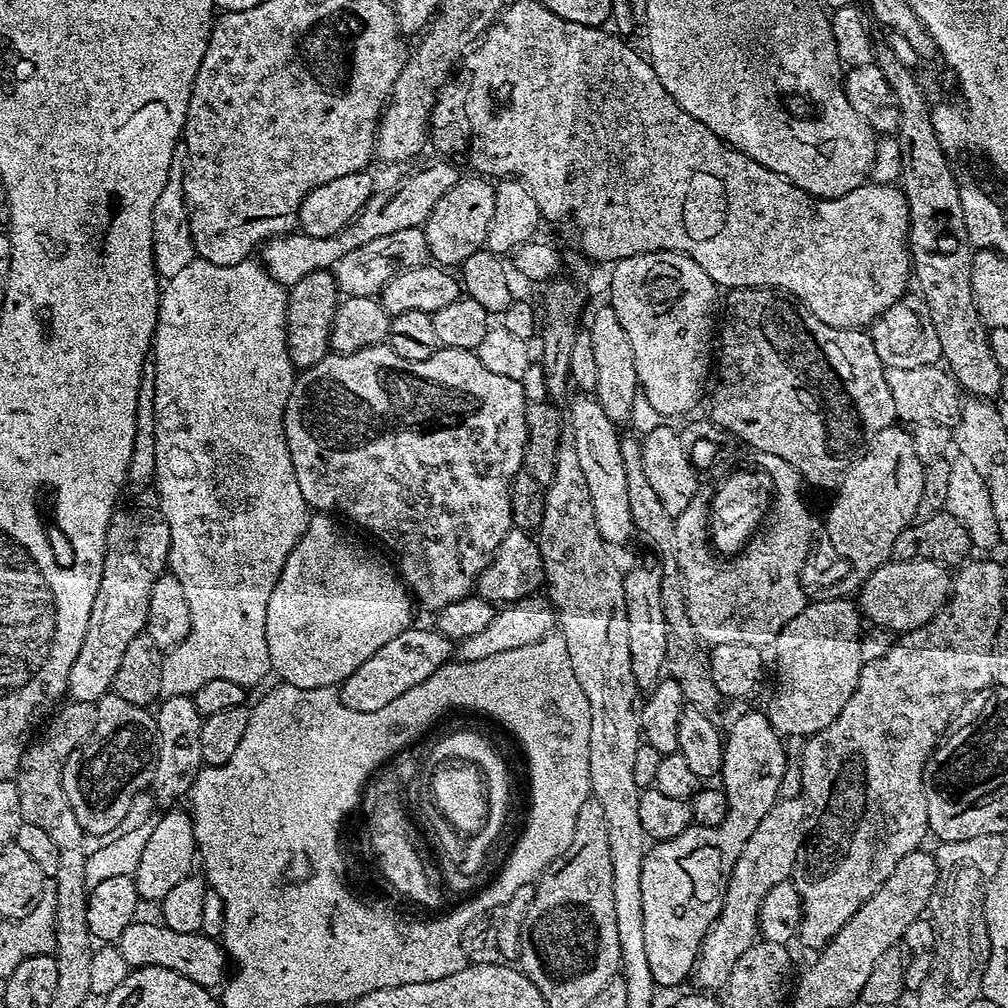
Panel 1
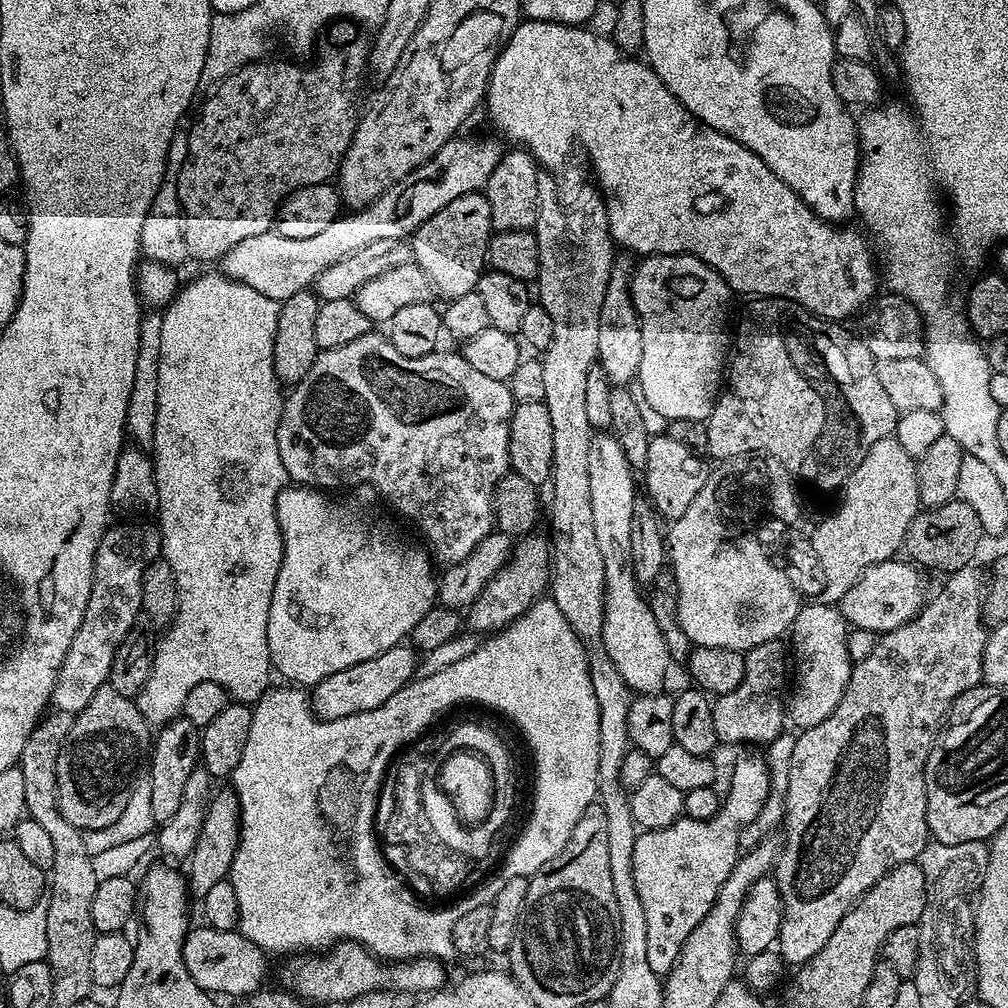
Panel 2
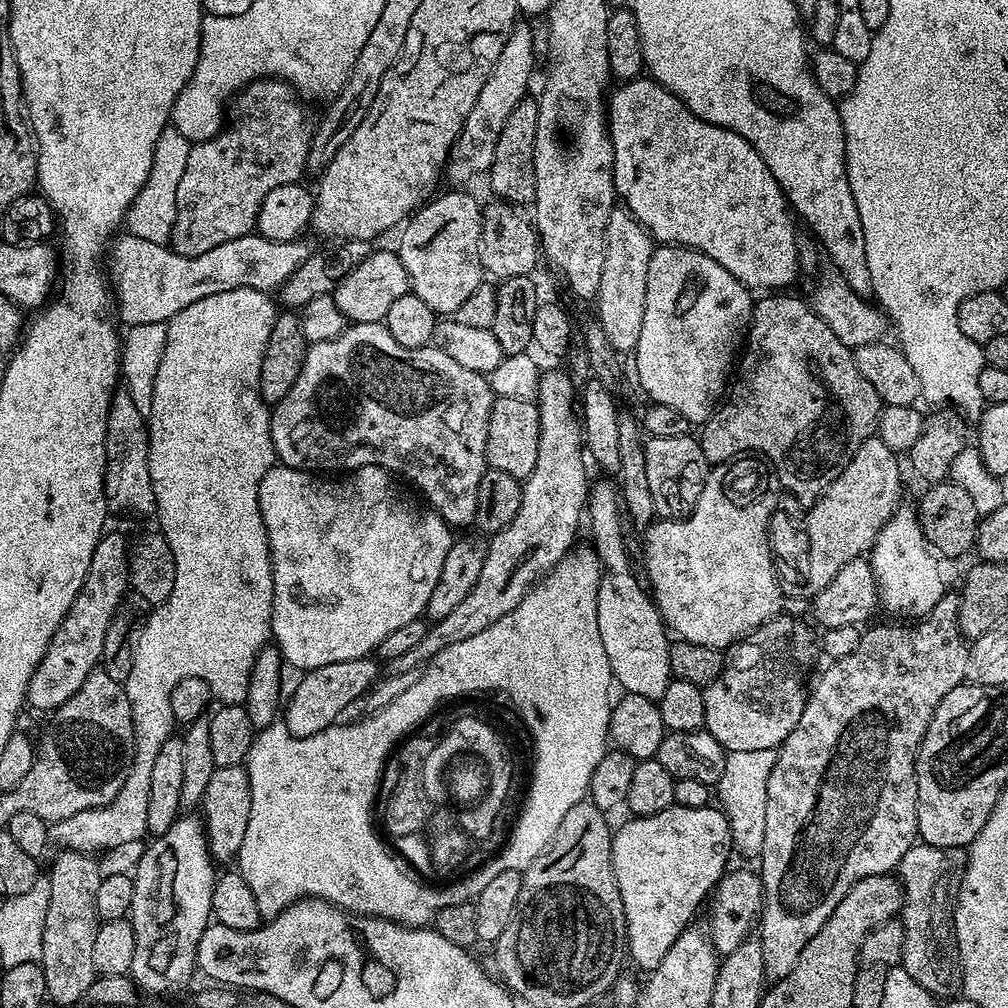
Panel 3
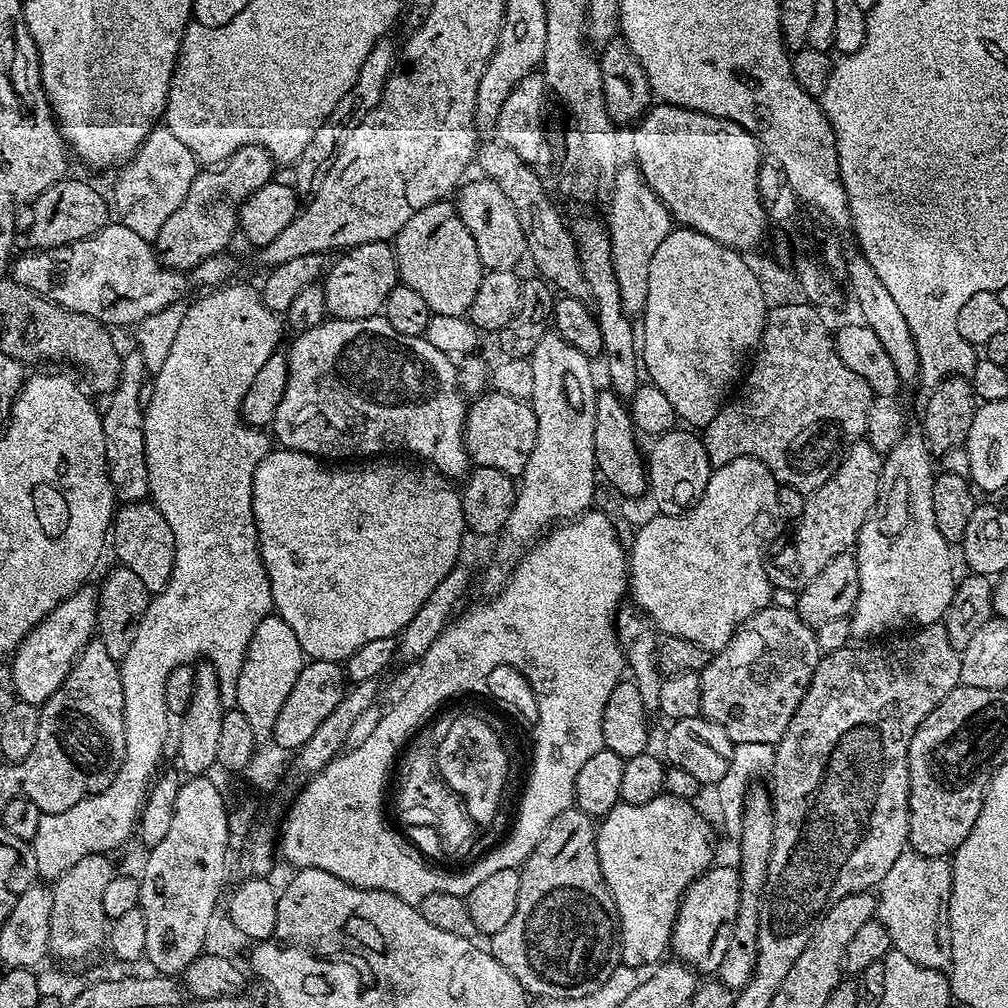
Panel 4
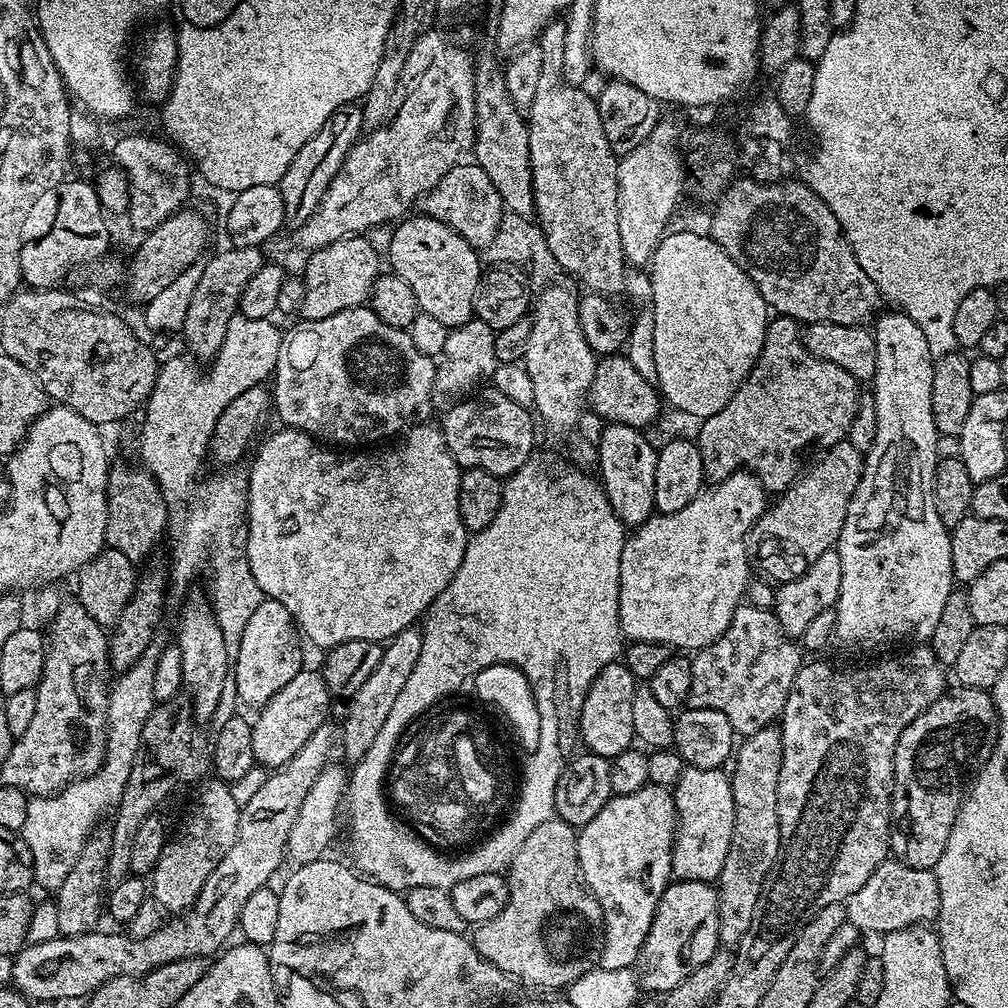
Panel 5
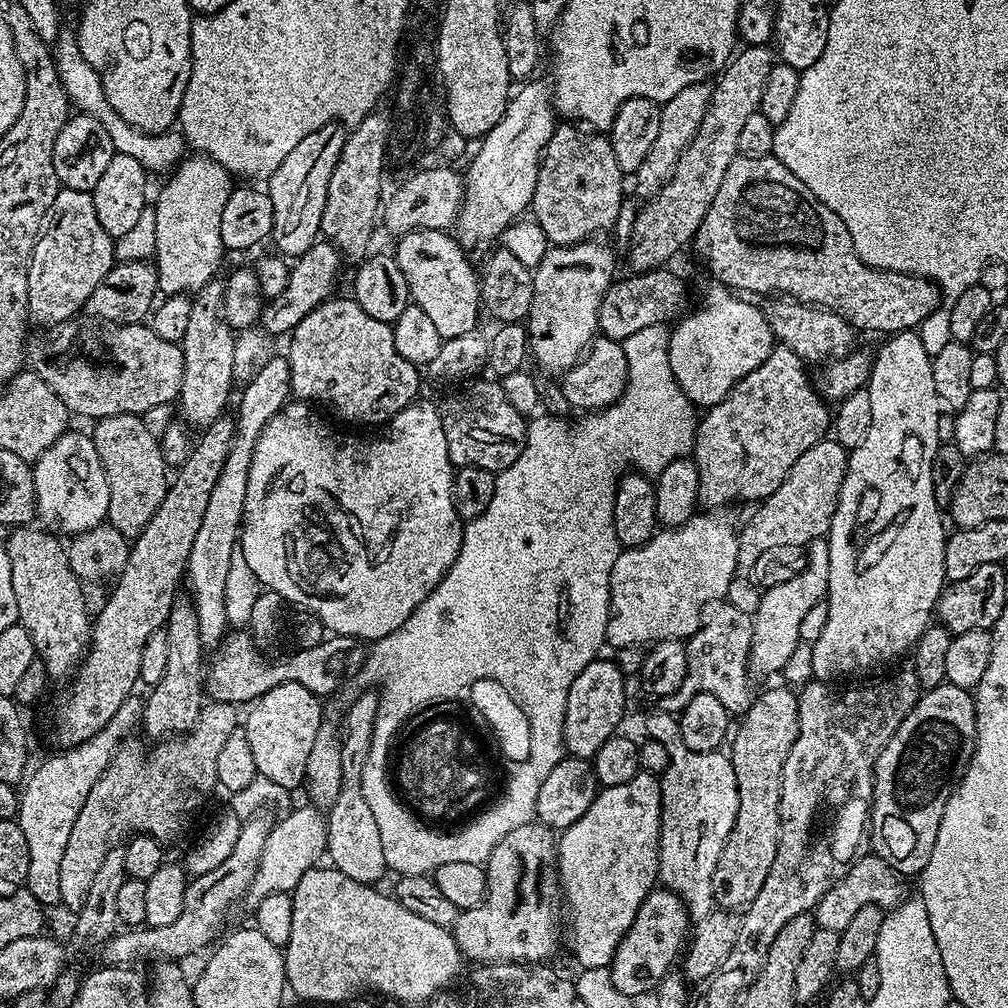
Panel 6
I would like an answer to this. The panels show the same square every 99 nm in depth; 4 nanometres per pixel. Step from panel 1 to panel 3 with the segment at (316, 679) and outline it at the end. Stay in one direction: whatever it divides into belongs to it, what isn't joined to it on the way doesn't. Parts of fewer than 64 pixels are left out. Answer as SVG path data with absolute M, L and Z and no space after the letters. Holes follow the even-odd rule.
M274 466L262 478L258 490L258 506L262 510L262 522L266 526L268 545L272 551L272 573L274 574L274 602L272 603L271 639L283 657L283 663L307 670L318 666L330 666L330 662L350 662L354 658L371 657L386 638L394 630L406 626L406 622L414 622L425 615L430 594L434 594L434 586L438 586L438 574L442 574L442 565L446 562L446 554L450 554L450 546L454 539L453 529L436 513L433 508L411 504L399 488L397 477L393 473L378 466L366 466L355 469L349 480L341 484L331 484L331 479L321 478L311 471L302 468L285 468Z

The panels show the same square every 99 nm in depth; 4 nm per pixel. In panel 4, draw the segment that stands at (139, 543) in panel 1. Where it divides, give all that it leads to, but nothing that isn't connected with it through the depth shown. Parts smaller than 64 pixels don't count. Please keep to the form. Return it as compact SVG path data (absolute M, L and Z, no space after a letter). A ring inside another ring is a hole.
M91 583L82 585L24 635L22 642L10 656L12 688L16 691L16 700L42 706L54 694L54 690L62 686L76 656L96 632L97 595L97 589Z

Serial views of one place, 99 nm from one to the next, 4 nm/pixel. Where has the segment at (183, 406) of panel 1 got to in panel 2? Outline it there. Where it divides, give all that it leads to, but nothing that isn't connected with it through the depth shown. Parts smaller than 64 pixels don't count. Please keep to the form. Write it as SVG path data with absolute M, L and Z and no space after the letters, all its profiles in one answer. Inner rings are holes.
M223 274L215 275L200 276L197 280L190 281L185 288L183 285L162 312L162 350L158 358L158 418L154 426L150 457L157 482L155 511L160 514L158 527L162 559L170 566L170 570L174 570L178 606L176 617L167 625L165 632L168 633L156 644L150 678L146 678L146 686L142 686L142 690L134 698L142 718L152 726L163 726L177 719L183 713L186 694L190 694L191 688L198 686L198 682L218 682L233 701L252 706L263 698L270 687L268 679L274 676L266 626L270 618L274 582L278 582L278 570L282 566L284 553L276 503L278 494L289 483L286 470L282 466L282 454L278 454L278 422L284 413L286 396L280 380L274 374L274 333L278 331L280 301L266 298L266 294L258 294L258 290L250 290L250 286L246 286L241 280L231 280Z

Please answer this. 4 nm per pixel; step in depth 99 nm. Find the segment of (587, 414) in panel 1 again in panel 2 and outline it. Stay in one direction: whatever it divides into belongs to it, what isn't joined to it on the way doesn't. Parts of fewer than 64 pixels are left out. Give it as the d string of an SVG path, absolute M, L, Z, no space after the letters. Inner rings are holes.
M608 430L597 431L590 442L590 507L594 513L594 535L604 567L604 621L600 631L600 644L610 662L614 662L618 674L622 674L622 682L626 682L633 693L647 694L661 691L665 687L664 679L668 676L668 663L672 656L668 653L668 640L664 637L655 614L640 594L642 586L634 578L634 562L630 558L630 525L634 515L634 502L638 499L638 480L632 476L635 476L634 469L630 462L626 462L626 454L622 454L622 446L615 436Z

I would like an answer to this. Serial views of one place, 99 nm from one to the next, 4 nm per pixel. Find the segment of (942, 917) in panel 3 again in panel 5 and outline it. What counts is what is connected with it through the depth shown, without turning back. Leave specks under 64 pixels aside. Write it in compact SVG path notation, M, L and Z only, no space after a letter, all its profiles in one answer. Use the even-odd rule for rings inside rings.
M895 858L880 863L878 870L874 870L874 874L866 878L862 890L858 890L846 902L847 923L853 924L864 934L887 934L894 930L920 926L935 921L939 914L940 899L935 871L911 868Z

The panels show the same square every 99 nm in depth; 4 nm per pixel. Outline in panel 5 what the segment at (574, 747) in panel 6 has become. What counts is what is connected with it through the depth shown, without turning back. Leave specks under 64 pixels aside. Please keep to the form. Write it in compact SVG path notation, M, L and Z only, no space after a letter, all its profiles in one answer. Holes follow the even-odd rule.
M622 662L606 666L596 675L590 690L584 695L582 710L580 711L580 740L587 751L593 752L595 756L601 756L611 761L618 754L622 754L622 750L633 747L636 740L633 707L634 694L637 687L638 681L636 677L630 674L630 670Z

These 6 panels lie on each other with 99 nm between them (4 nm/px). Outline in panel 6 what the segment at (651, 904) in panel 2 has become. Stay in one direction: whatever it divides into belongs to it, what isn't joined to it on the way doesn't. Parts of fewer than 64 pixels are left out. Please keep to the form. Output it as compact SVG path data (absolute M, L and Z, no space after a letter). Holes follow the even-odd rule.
M639 772L630 778L630 782L622 782L622 786L610 786L600 788L597 791L594 802L590 802L590 810L578 818L569 828L563 829L559 833L556 842L556 874L558 877L558 888L562 893L563 903L566 905L566 916L572 919L572 933L568 940L572 943L572 952L576 955L576 960L580 963L581 969L585 968L608 968L611 965L614 954L618 950L618 942L622 942L624 935L630 930L634 918L638 914L638 906L650 894L652 889L657 887L660 871L658 870L658 838L660 837L660 782L653 773Z

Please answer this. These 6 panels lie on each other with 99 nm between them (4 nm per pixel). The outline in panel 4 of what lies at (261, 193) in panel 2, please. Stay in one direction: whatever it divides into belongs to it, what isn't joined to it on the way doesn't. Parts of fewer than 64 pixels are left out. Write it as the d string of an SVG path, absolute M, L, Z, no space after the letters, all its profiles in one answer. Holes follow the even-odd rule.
M246 146L219 166L197 171L186 202L166 218L154 247L161 264L176 272L191 273L206 258L221 255L238 232L240 203L254 190L273 179L274 161L262 146Z

